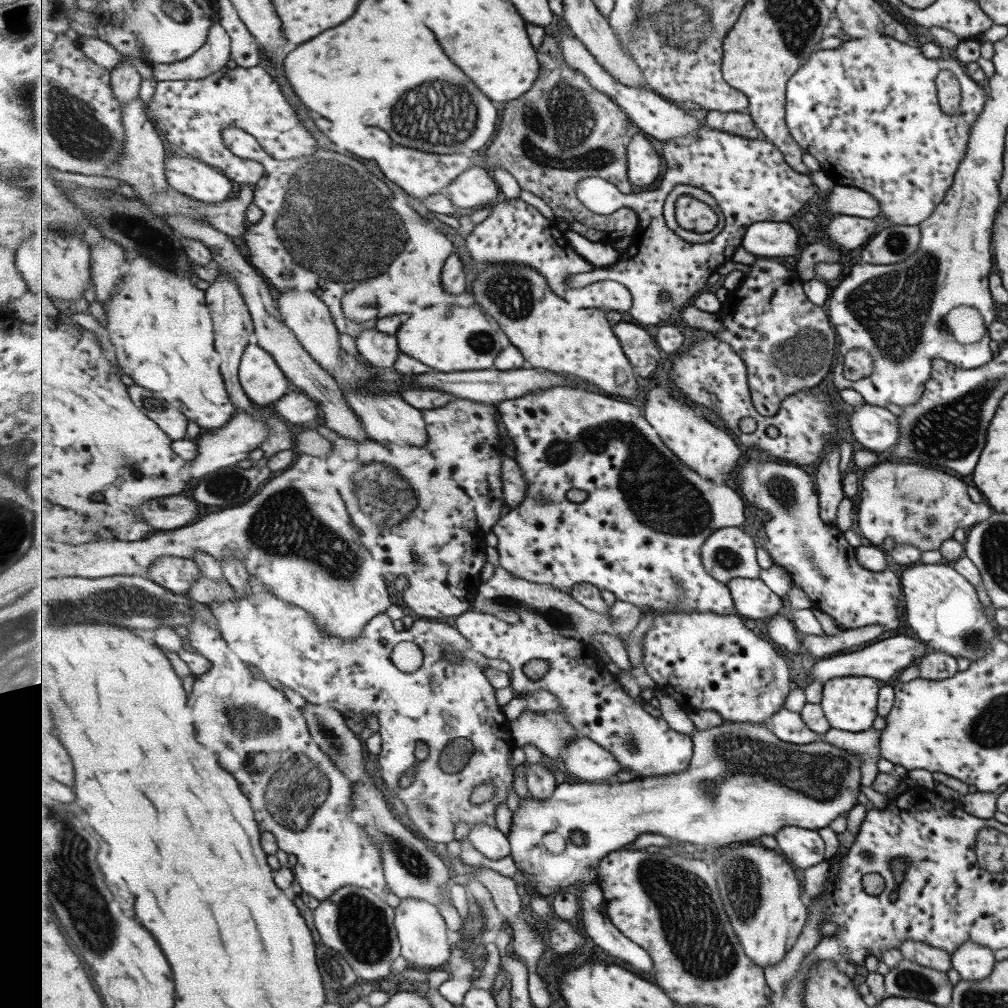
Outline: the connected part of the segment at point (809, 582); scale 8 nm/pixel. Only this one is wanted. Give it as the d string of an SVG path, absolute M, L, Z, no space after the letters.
M741 460L738 462L736 472L736 480L733 478L731 482L732 486L742 492L742 497L747 498L749 504L753 504L753 506L761 508L761 510L766 510L771 515L771 518L764 523L762 529L764 530L764 537L767 538L765 550L769 553L772 563L782 567L791 580L799 583L799 588L805 593L805 596L812 601L813 607L817 607L821 612L825 612L825 614L831 616L839 626L845 629L861 628L862 626L869 625L882 626L883 630L893 630L893 628L897 628L897 600L902 596L899 577L895 576L889 569L882 570L881 572L871 572L862 567L861 563L857 561L856 551L840 536L840 532L835 525L826 524L822 521L820 516L817 516L818 494L815 494L815 488L813 488L811 478L809 478L803 470L799 470L797 464L784 463L778 460L765 462L765 464L759 461L751 462L751 460Z

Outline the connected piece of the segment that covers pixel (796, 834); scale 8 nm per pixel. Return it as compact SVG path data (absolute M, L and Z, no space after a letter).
M784 826L775 836L778 850L797 869L809 868L826 859L822 838L816 830L800 826Z

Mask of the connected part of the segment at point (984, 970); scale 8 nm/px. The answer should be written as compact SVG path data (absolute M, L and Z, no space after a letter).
M963 941L950 954L950 963L961 979L966 981L983 980L996 963L993 953L985 946L971 941Z

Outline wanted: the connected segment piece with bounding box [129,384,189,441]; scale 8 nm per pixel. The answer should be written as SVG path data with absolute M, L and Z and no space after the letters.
M131 385L133 402L146 413L149 418L159 423L159 426L174 440L183 440L187 436L189 419L183 411L175 408L169 401L163 399L152 390L139 385Z

